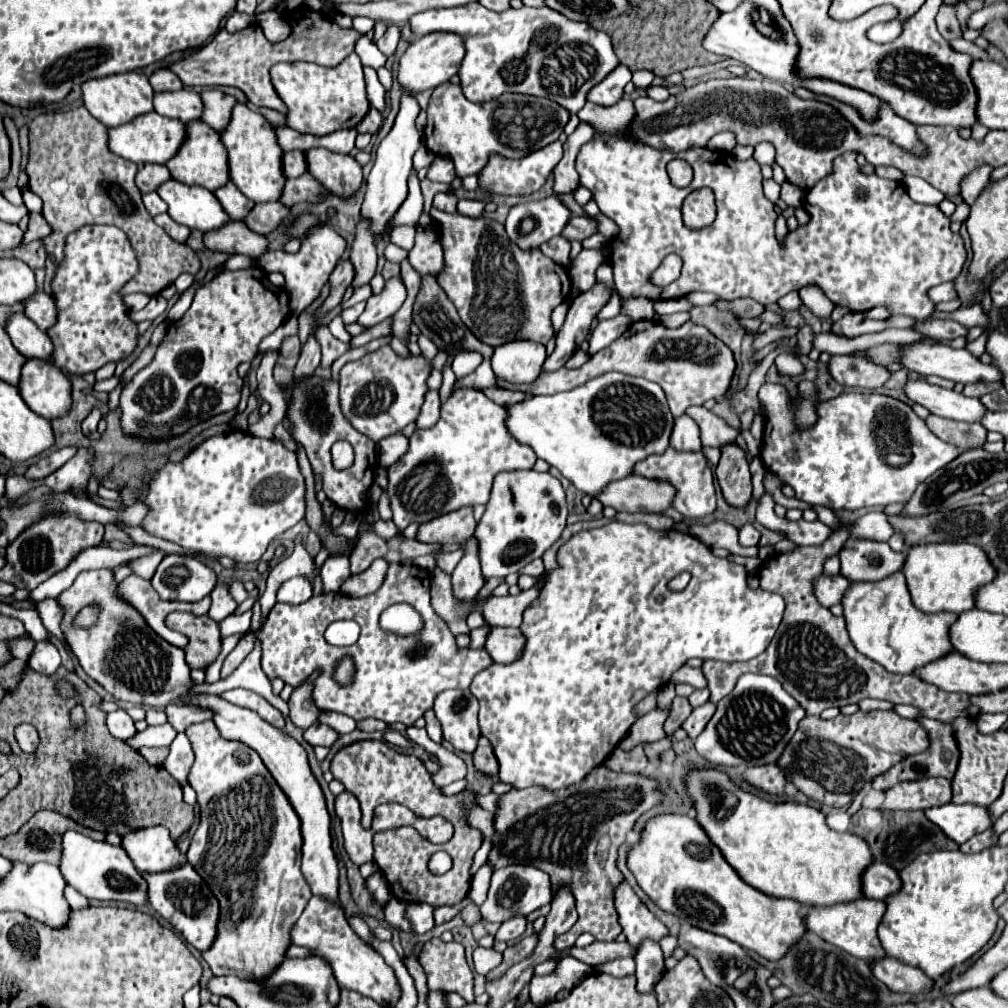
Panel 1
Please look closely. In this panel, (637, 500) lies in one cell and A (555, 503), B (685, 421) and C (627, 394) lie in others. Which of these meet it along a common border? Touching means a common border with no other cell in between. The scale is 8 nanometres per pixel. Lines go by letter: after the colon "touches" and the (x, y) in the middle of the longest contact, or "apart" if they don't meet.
A: apart
B: apart
C: touches (609, 482)

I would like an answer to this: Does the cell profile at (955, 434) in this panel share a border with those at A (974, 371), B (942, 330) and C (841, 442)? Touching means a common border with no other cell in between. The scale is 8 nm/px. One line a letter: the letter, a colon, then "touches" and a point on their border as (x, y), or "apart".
A: apart
B: apart
C: touches (942, 439)

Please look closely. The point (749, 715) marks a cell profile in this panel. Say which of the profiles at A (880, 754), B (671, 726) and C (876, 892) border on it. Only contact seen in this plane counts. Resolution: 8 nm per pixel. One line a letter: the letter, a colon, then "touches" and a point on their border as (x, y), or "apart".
A: touches (791, 738)
B: apart
C: apart

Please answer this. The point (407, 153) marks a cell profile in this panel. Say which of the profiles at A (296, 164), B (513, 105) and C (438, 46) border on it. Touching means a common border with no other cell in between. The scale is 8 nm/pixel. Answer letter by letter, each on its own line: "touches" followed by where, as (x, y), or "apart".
A: apart
B: touches (423, 138)
C: touches (409, 94)

